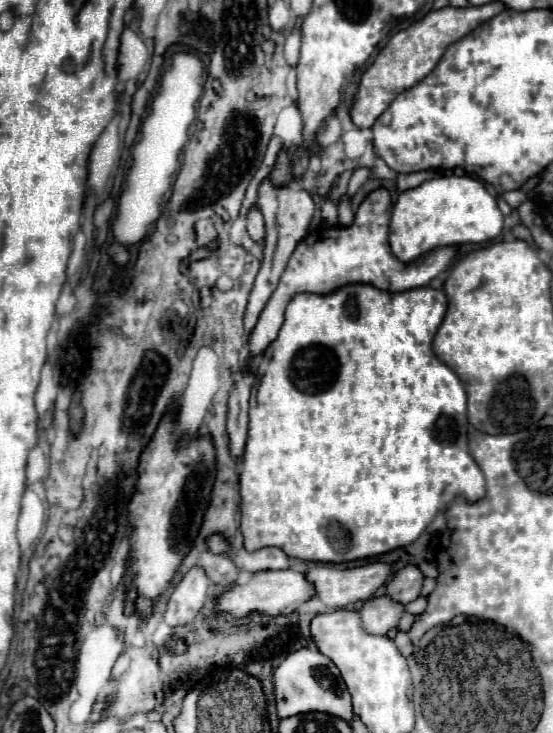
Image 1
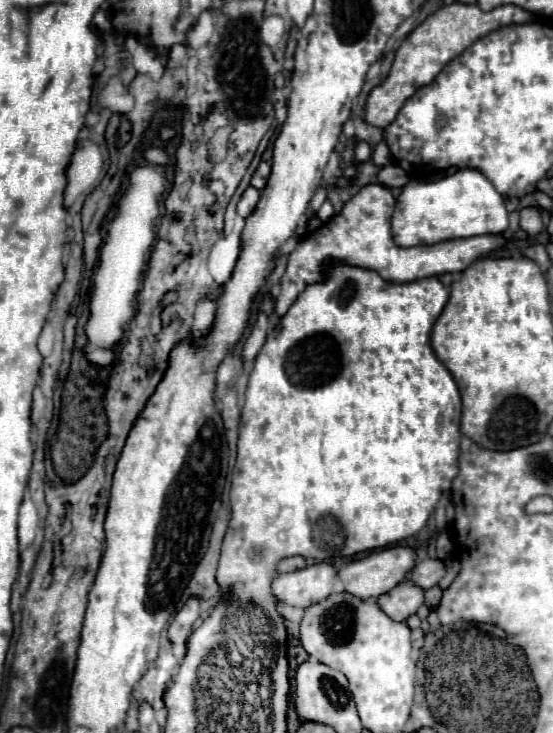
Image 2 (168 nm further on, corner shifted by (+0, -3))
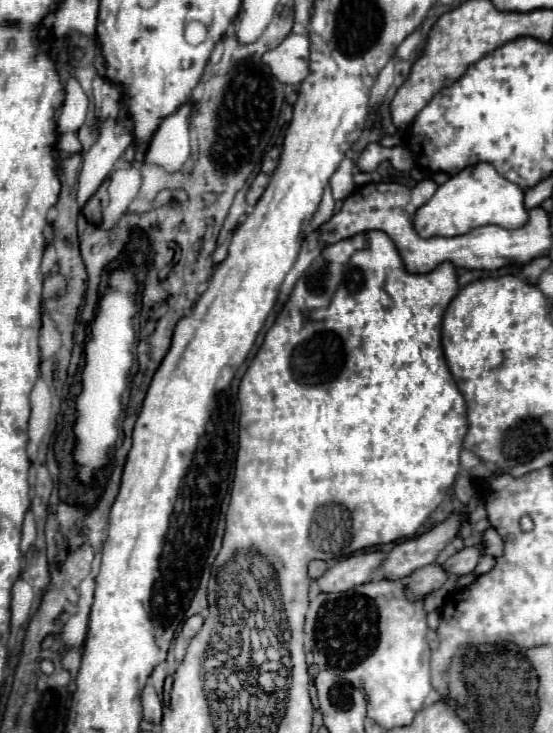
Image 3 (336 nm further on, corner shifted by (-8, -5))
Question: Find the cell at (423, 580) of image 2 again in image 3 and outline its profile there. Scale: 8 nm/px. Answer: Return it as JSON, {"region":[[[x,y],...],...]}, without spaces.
{"region":[[[471,545],[471,547],[461,549],[453,557],[449,557],[443,567],[451,575],[467,575],[467,573],[471,573],[477,567],[481,555],[483,555],[483,545]]]}

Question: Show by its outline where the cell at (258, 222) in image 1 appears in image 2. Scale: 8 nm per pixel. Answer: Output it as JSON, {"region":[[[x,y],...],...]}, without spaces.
{"region":[[[247,187],[245,193],[243,193],[243,197],[241,197],[241,201],[239,201],[239,205],[237,205],[237,213],[241,217],[251,215],[251,211],[255,211],[259,199],[261,199],[261,193],[257,189],[253,189],[253,187]]]}

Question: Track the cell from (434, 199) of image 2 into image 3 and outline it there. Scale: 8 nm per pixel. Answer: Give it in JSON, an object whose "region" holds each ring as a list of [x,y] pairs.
{"region":[[[475,163],[455,177],[437,187],[435,195],[415,213],[413,225],[425,239],[441,235],[455,237],[469,233],[483,225],[499,225],[505,229],[517,229],[527,223],[527,209],[523,203],[523,189],[499,173],[489,163]]]}

